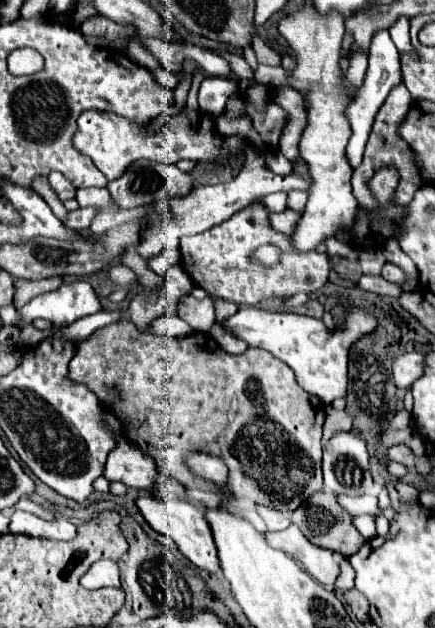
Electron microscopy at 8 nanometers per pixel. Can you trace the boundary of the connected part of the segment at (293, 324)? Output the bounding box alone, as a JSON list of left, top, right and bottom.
[224,307,378,405]

